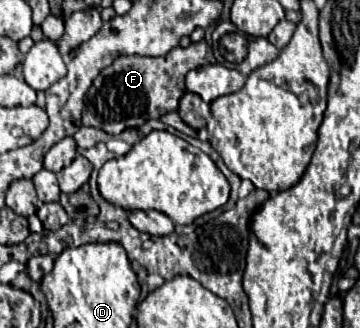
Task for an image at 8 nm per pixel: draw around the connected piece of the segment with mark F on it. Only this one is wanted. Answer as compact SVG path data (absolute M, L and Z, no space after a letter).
M199 41L189 47L175 47L165 57L117 57L89 87L83 109L83 125L103 129L109 135L119 135L129 127L141 127L149 119L159 119L169 111L177 111L179 101L185 95L185 75L191 69L207 65L211 61L209 51L211 47L207 41Z

